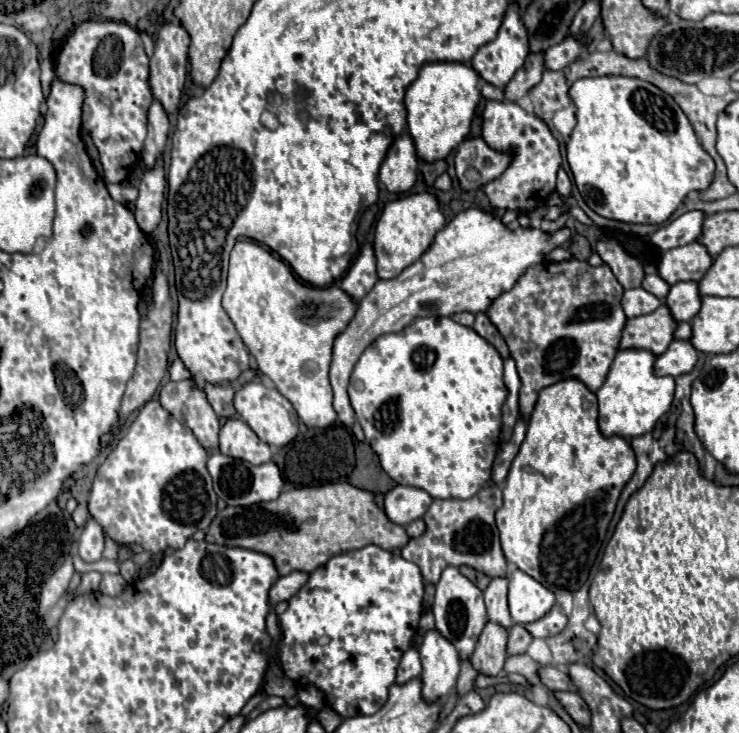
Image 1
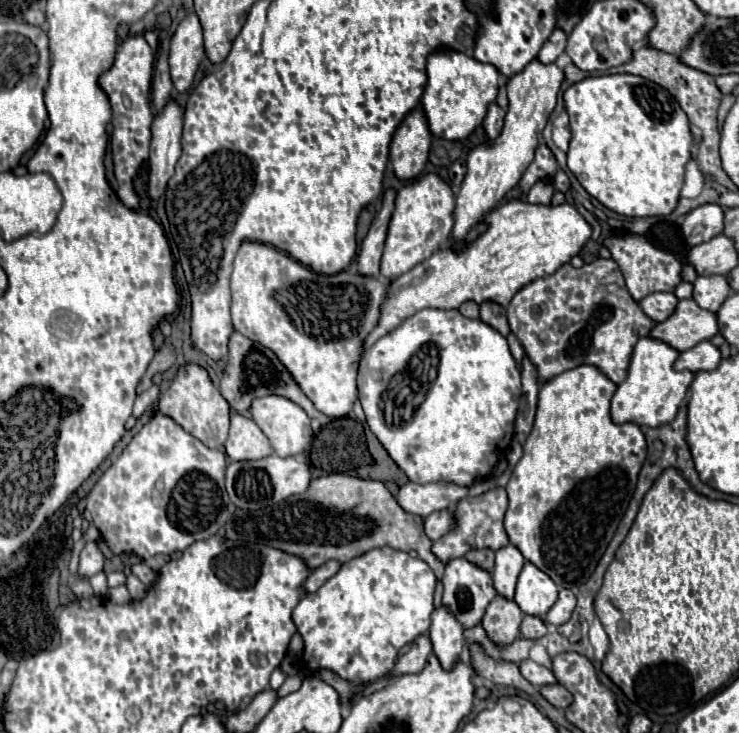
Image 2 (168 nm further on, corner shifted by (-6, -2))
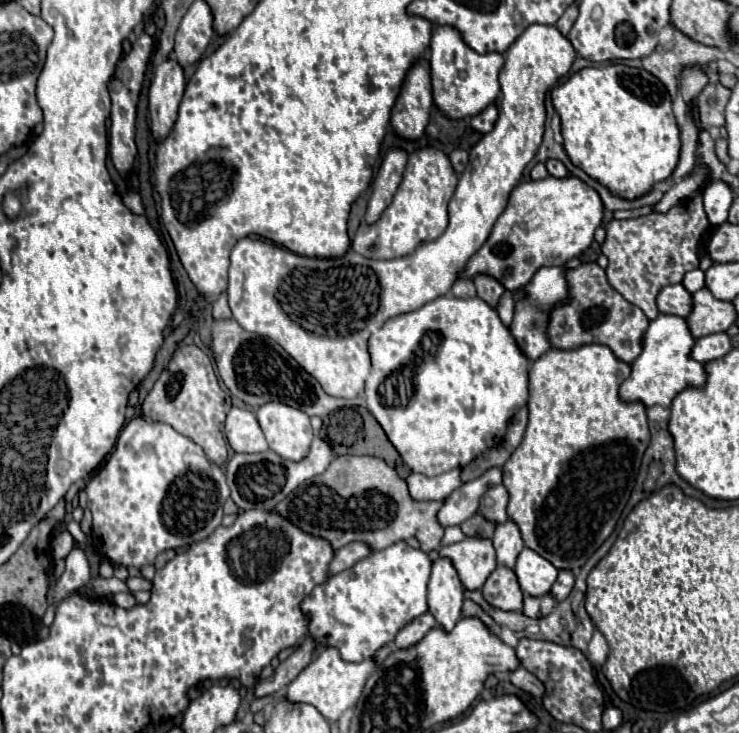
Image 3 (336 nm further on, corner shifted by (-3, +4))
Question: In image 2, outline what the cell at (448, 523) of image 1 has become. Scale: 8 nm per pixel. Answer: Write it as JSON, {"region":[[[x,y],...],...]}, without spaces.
{"region":[[[494,487],[478,497],[466,497],[462,501],[458,501],[454,505],[458,527],[454,531],[450,531],[446,537],[434,541],[432,551],[442,559],[442,563],[446,563],[452,557],[464,557],[466,551],[472,547],[490,547],[490,549],[504,547],[508,543],[508,535],[504,531],[506,509],[508,509],[508,497],[506,497],[504,487]]]}

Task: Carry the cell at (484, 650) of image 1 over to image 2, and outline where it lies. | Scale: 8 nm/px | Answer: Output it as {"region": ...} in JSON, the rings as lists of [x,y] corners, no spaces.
{"region":[[[496,595],[490,605],[486,607],[486,613],[482,617],[482,625],[490,639],[498,643],[512,643],[518,637],[520,623],[524,619],[524,613],[516,605],[514,599],[506,599],[502,595]]]}

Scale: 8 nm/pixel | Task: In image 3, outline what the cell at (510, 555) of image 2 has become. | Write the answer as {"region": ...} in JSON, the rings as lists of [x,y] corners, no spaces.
{"region":[[[513,521],[497,525],[495,537],[493,537],[493,547],[497,553],[497,565],[507,565],[507,569],[513,569],[519,553],[525,547],[521,533]]]}

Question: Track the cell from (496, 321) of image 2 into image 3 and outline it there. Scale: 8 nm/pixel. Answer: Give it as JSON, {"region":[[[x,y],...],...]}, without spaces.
{"region":[[[477,275],[473,279],[475,283],[475,289],[477,289],[477,295],[487,303],[491,305],[491,309],[497,309],[499,307],[499,301],[505,293],[503,285],[499,281],[495,281],[493,277],[487,277],[487,275]]]}

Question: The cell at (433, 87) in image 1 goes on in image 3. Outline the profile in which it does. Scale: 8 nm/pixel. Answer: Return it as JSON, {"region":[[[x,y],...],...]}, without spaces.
{"region":[[[437,27],[429,45],[433,103],[449,119],[465,119],[481,113],[499,95],[499,69],[503,67],[501,53],[477,53],[467,47],[453,27]]]}

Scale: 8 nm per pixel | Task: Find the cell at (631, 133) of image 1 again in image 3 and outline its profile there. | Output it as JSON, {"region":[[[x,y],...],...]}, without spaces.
{"region":[[[605,65],[605,67],[585,67],[571,75],[563,85],[551,91],[551,101],[555,111],[561,115],[563,147],[571,163],[583,169],[591,179],[605,185],[613,195],[621,199],[637,199],[651,193],[655,183],[671,177],[675,165],[679,163],[679,127],[671,107],[671,95],[665,85],[647,73],[645,69],[633,69],[627,65]]]}

